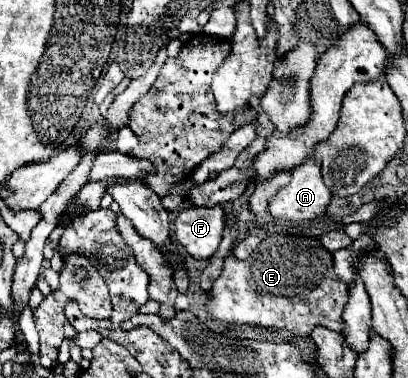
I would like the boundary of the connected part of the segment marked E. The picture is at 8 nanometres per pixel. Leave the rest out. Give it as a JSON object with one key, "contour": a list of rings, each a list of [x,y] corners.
{"contour":[[[270,235],[266,237],[248,259],[226,257],[220,277],[206,293],[206,311],[214,321],[226,325],[250,325],[250,327],[272,327],[288,329],[292,335],[310,335],[316,325],[324,325],[334,331],[344,331],[342,309],[348,301],[348,285],[338,281],[332,267],[332,253],[328,253],[320,241],[292,235]]]}

